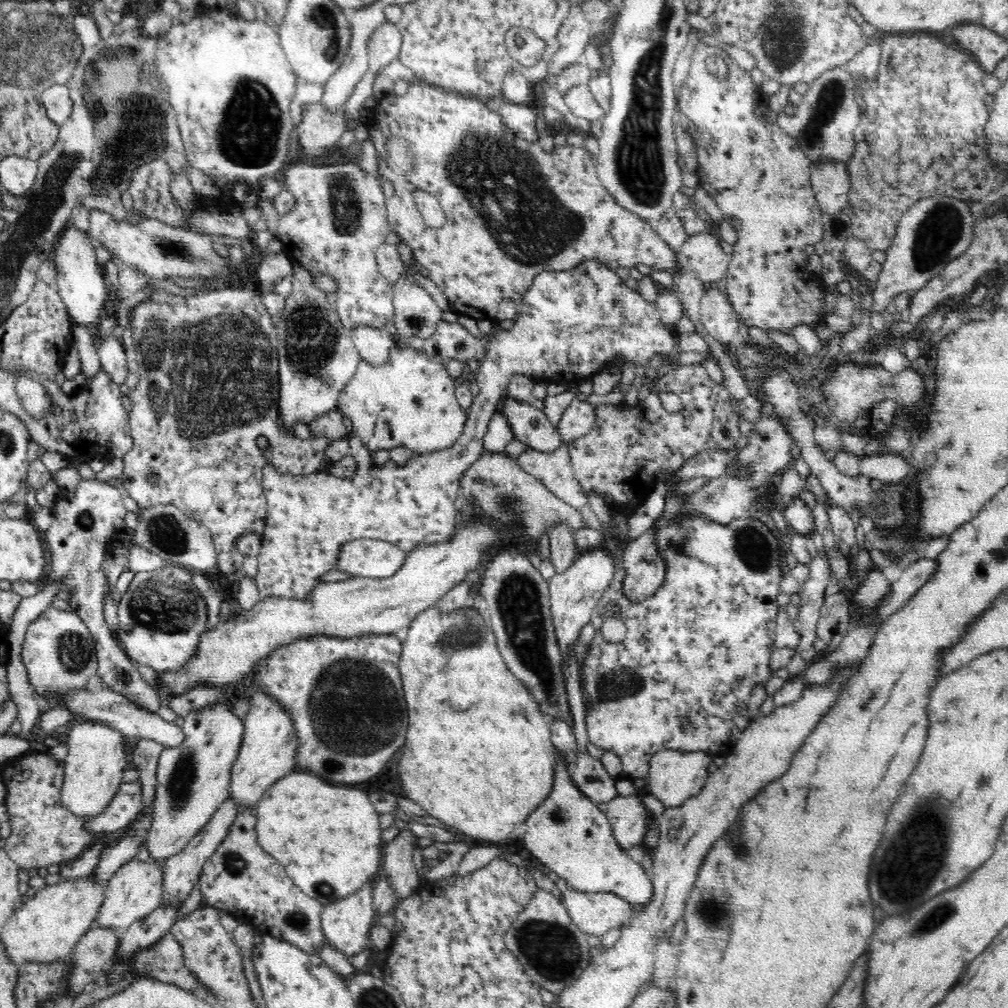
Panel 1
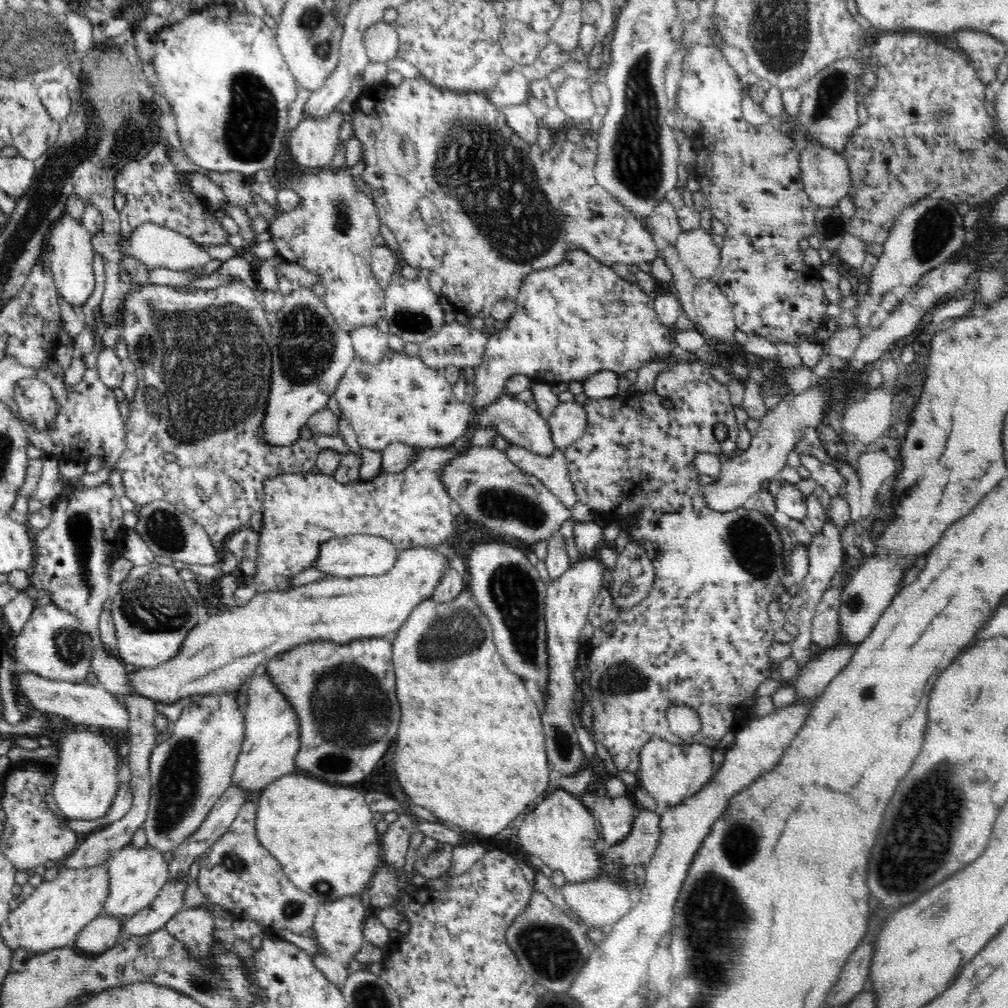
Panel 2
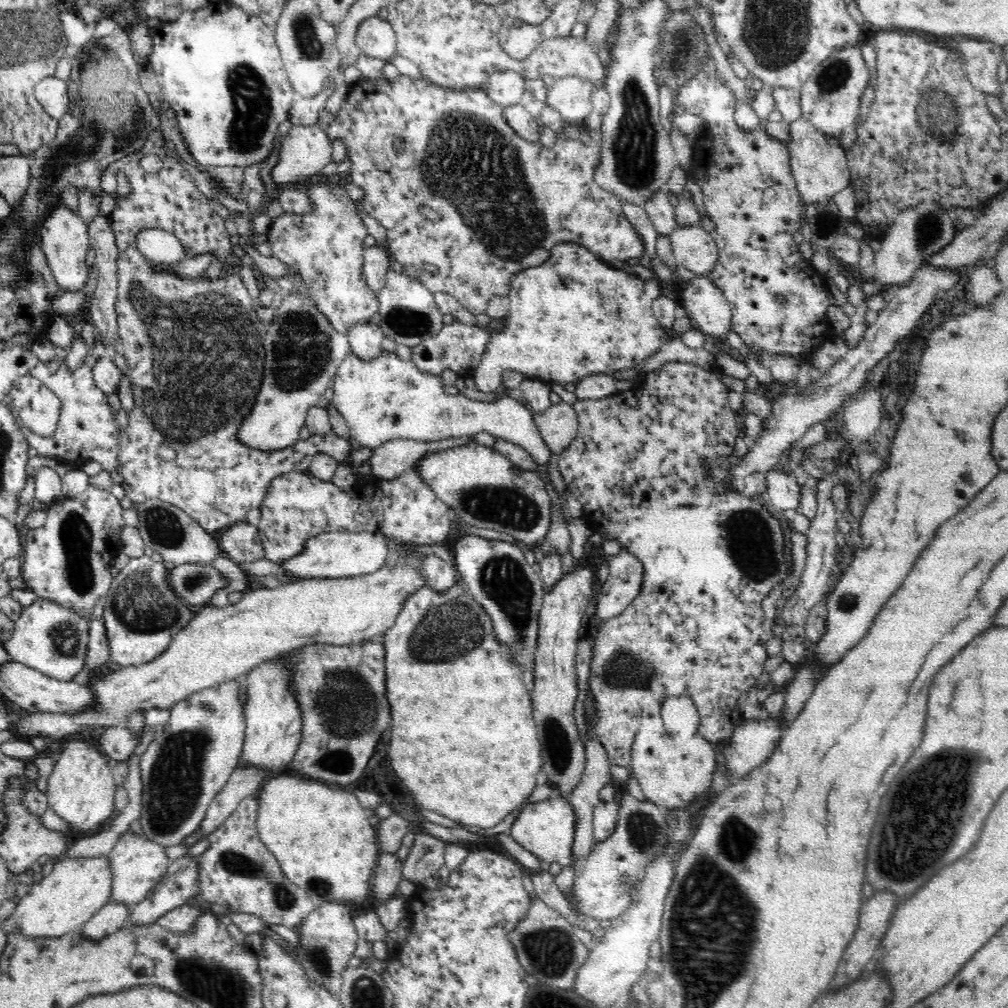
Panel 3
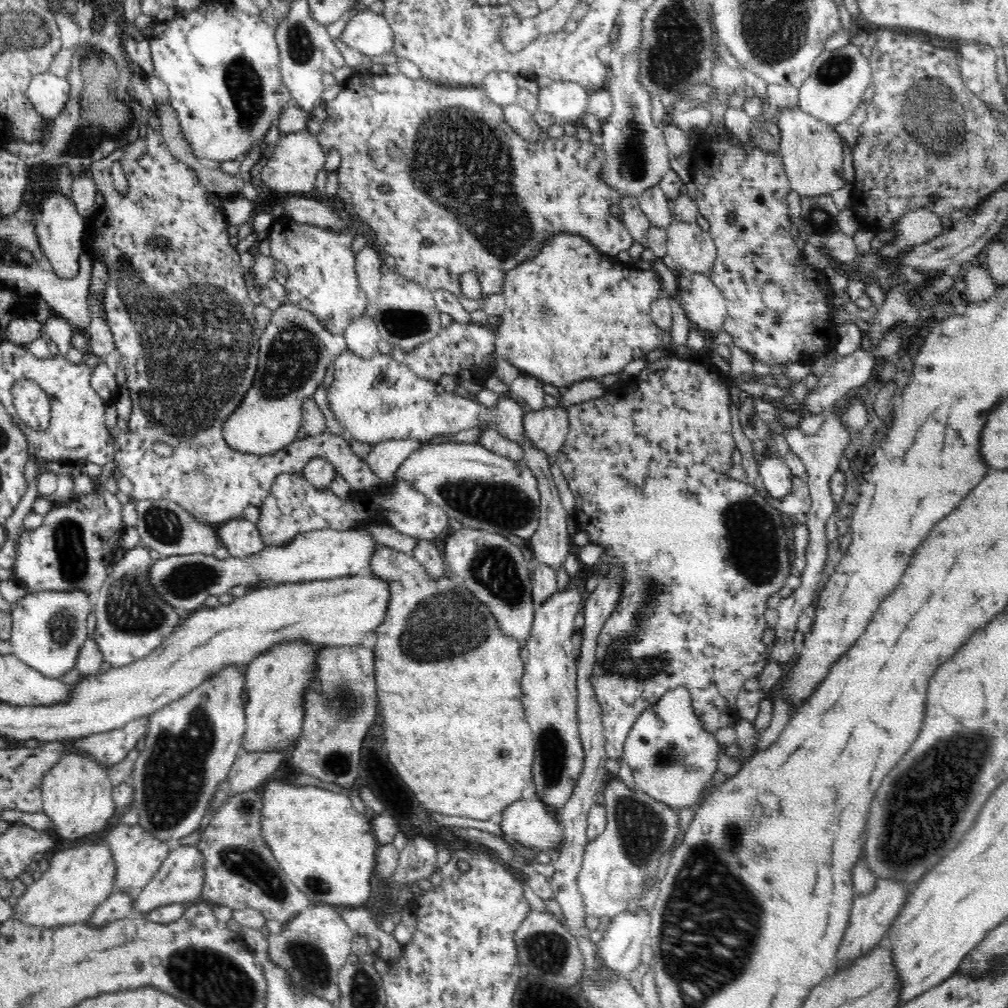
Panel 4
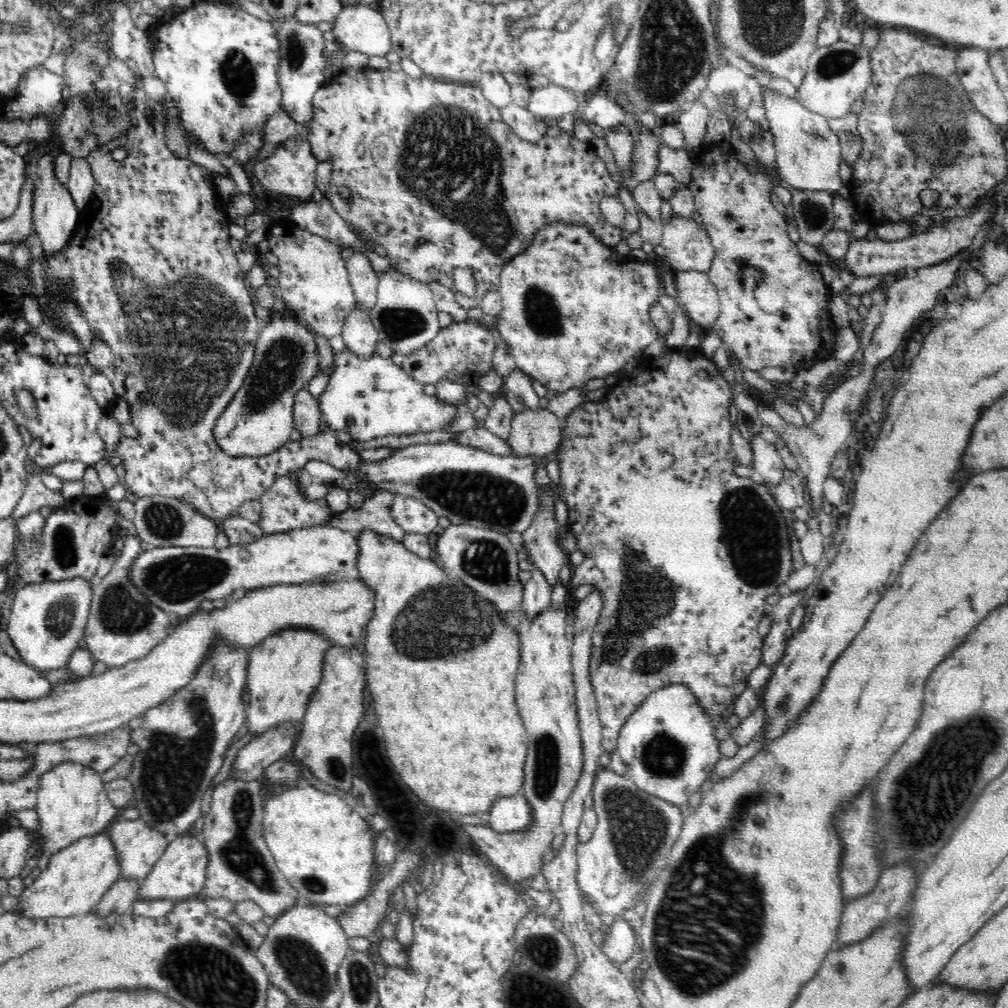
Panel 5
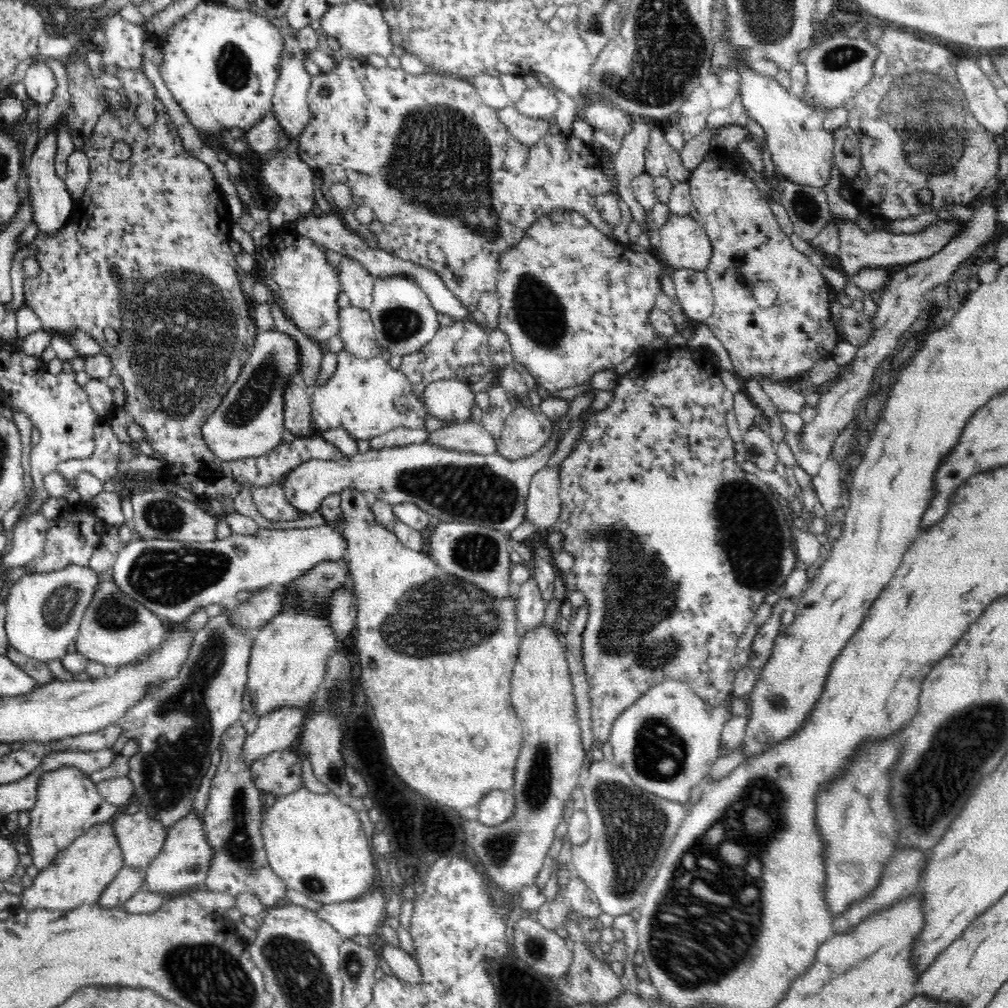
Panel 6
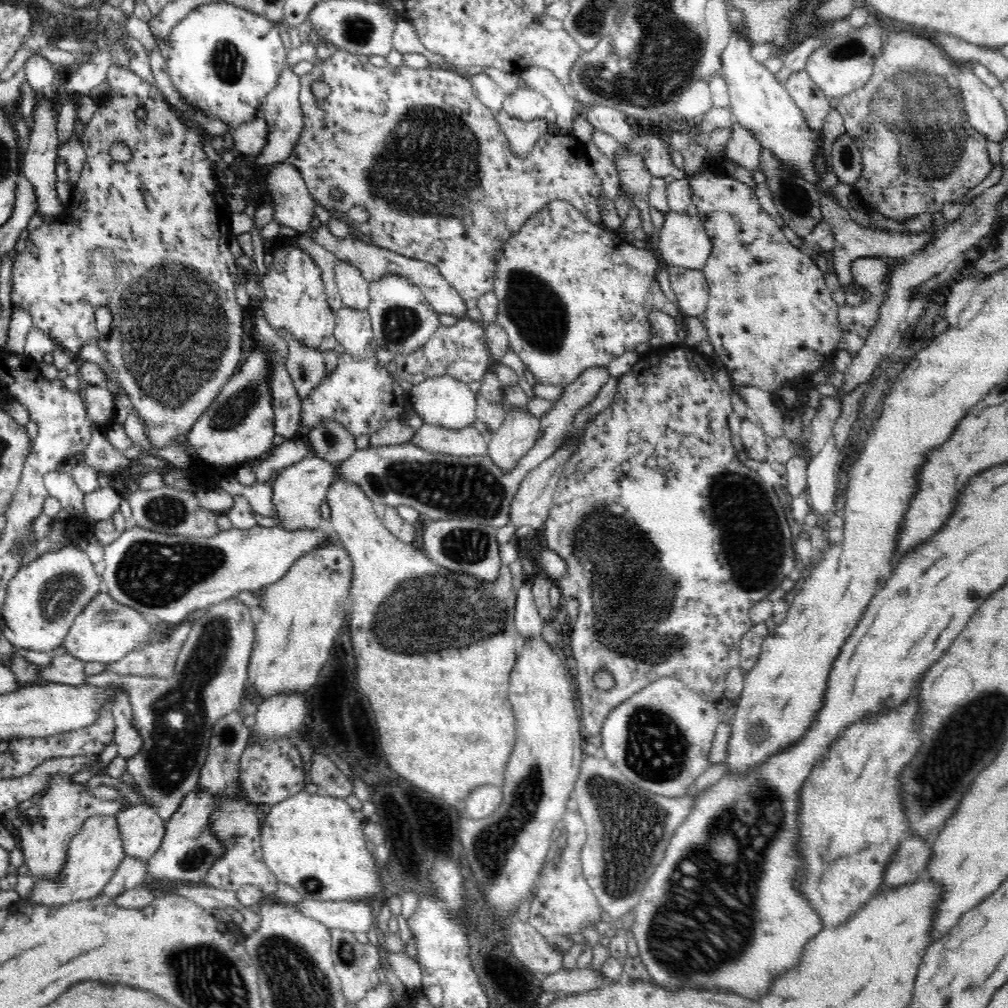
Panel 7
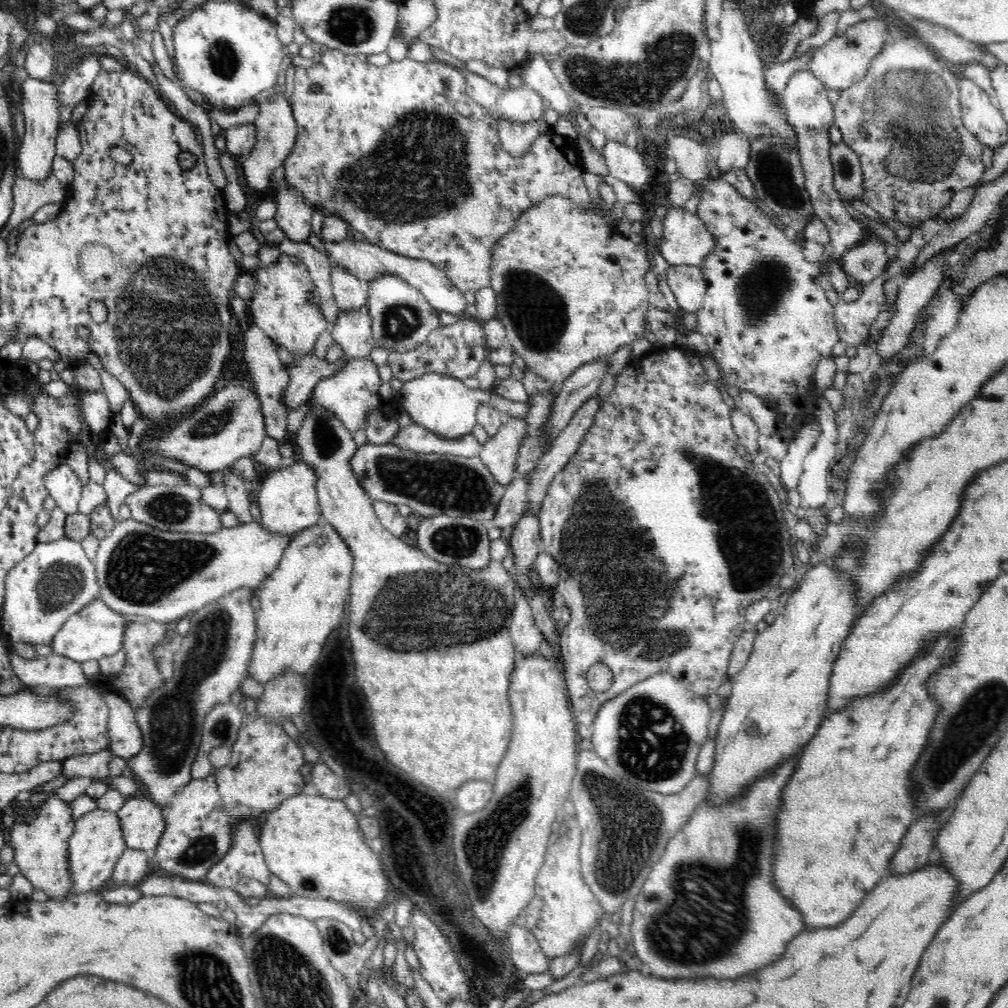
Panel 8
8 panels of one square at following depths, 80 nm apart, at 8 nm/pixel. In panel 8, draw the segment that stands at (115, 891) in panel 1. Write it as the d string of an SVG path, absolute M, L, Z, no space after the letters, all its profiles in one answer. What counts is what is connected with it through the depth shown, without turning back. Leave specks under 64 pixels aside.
M134 795L127 798L122 808L117 812L127 848L142 850L152 856L164 832L165 822L163 814L162 808L147 797Z

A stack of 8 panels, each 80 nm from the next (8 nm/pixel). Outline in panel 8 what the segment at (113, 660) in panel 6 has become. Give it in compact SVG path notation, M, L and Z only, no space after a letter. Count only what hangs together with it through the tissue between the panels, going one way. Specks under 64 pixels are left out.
M97 599L90 602L81 612L72 616L62 626L62 629L56 632L52 638L50 646L54 654L64 656L78 663L84 663L89 660L100 660L109 656L114 656L122 651L124 644L124 632L129 628L133 620L125 618L123 614L115 612L109 608L102 600Z

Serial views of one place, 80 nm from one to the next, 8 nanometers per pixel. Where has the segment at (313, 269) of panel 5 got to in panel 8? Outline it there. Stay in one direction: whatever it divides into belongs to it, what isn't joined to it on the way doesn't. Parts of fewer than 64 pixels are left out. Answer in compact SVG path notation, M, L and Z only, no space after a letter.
M282 253L276 264L269 267L259 266L255 279L257 286L247 305L247 322L262 329L274 346L284 347L292 356L310 353L318 336L328 330L326 326L329 323L322 314L320 305L308 299L308 292L314 290L316 285L306 264L298 256Z

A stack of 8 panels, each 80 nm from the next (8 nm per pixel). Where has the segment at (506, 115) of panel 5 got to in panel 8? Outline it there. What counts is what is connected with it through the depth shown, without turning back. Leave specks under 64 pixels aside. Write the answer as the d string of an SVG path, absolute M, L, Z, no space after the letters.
M498 119L497 125L503 148L514 156L526 154L540 134L546 134L553 128L543 119L524 123Z

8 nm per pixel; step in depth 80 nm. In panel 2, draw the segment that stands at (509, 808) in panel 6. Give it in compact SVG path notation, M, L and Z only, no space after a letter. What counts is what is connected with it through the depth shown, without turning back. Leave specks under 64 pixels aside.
M558 788L538 803L535 802L535 806L519 818L519 846L529 856L538 856L552 871L559 870L564 873L567 883L588 882L598 878L603 872L600 846L596 846L602 836L600 823L576 795Z

